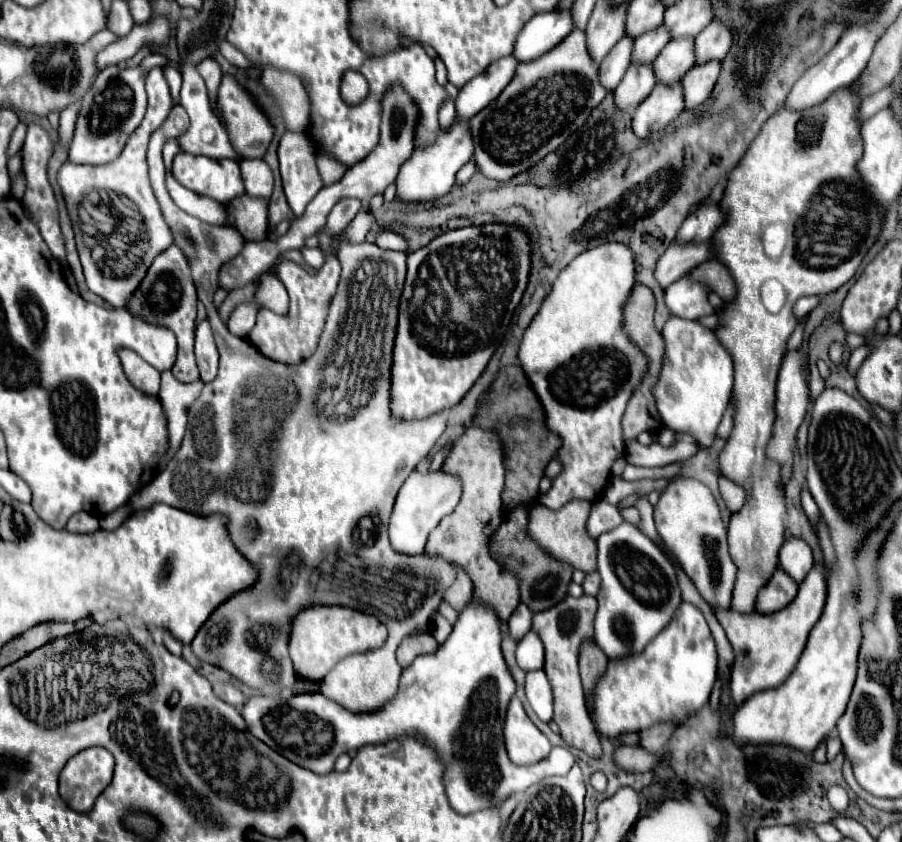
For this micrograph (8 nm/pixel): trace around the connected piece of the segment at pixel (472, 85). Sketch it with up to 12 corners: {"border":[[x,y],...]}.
{"border":[[512,56],[490,64],[464,84],[454,100],[456,118],[476,116],[514,76]]}

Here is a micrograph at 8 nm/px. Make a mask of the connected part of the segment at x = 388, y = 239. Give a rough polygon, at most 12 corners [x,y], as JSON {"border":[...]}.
{"border":[[382,232],[376,238],[380,248],[406,250],[402,236]]}

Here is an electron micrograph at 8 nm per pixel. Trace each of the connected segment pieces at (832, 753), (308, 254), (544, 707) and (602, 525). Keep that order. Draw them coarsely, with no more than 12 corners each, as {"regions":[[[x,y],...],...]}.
{"regions":[[[838,736],[826,738],[826,758],[834,760],[840,750]],[[302,248],[300,252],[312,268],[326,262],[322,248]],[[542,670],[526,674],[526,698],[540,720],[552,718]],[[598,500],[586,522],[592,538],[622,524],[616,506]]]}

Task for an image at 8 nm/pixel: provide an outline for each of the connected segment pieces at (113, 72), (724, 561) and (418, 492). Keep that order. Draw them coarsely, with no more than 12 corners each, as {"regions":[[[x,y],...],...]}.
{"regions":[[[106,66],[82,98],[68,162],[116,160],[146,112],[146,76]],[[672,478],[662,542],[704,602],[730,610],[738,568],[710,488]],[[428,460],[396,496],[392,550],[422,554],[460,500],[460,480]]]}

